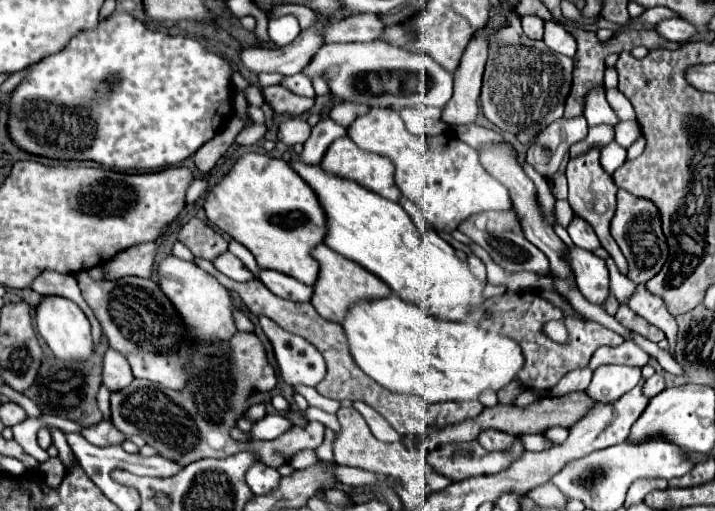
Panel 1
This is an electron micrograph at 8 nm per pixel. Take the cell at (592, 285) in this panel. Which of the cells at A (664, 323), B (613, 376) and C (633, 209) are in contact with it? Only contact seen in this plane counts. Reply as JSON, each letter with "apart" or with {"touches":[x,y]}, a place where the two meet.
{"A":"apart","B":"apart","C":"apart"}

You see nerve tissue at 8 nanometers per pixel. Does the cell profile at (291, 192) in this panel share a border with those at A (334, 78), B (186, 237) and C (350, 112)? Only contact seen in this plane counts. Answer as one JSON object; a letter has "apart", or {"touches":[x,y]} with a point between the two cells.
{"A":"apart","B":{"touches":[213,226]},"C":"apart"}

